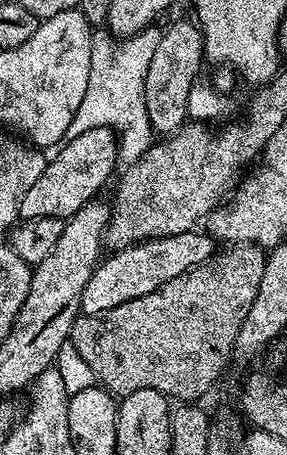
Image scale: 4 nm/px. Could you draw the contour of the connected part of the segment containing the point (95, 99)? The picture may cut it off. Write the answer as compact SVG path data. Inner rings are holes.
M151 25L143 31L125 37L109 33L95 34L91 41L91 72L84 99L76 109L65 138L80 137L90 129L108 127L118 137L118 153L123 164L134 163L155 142L156 132L150 127L148 109L144 107L144 77L156 45L160 45L162 31Z

